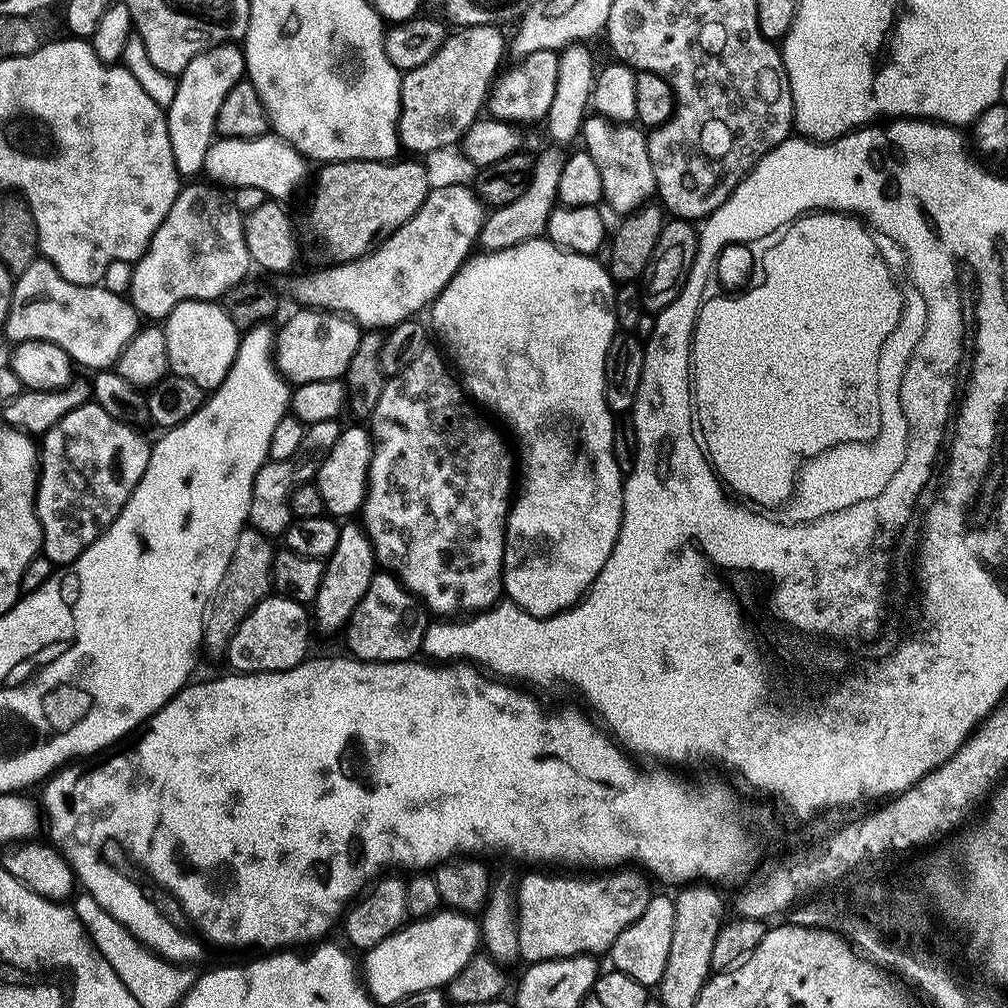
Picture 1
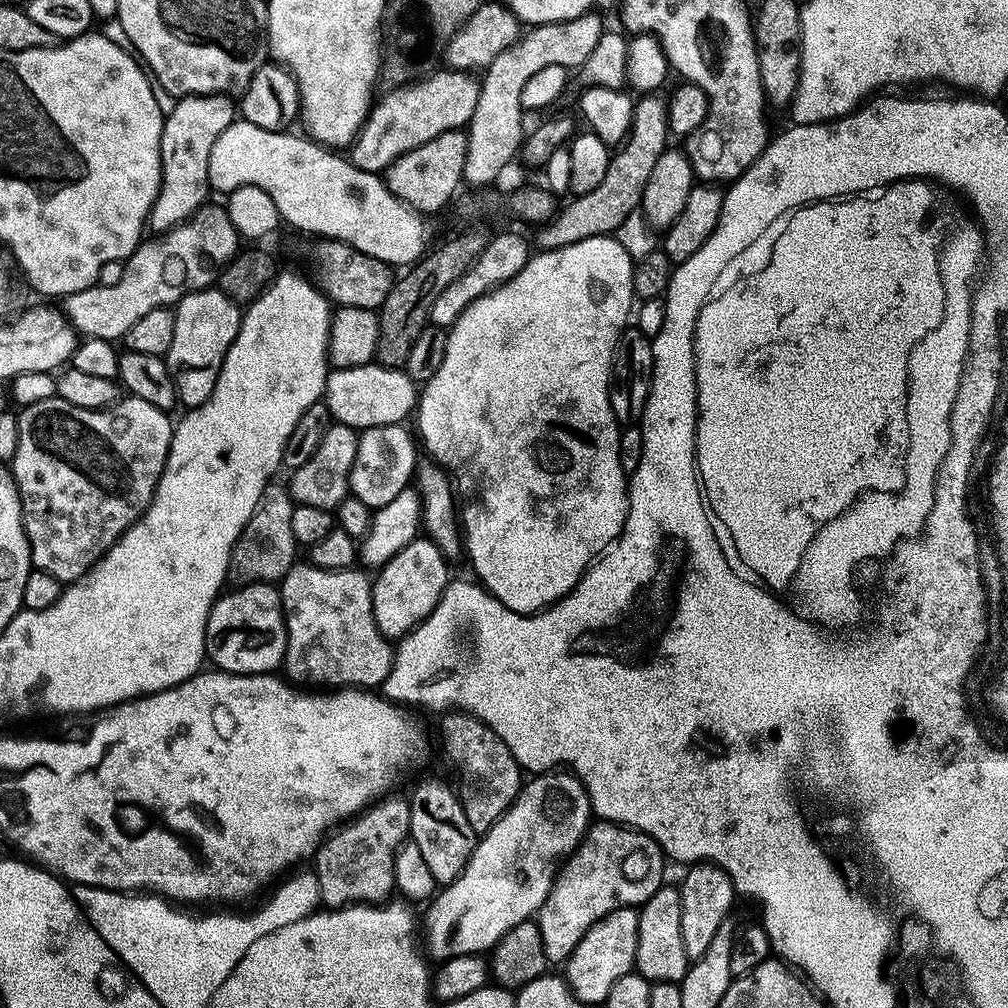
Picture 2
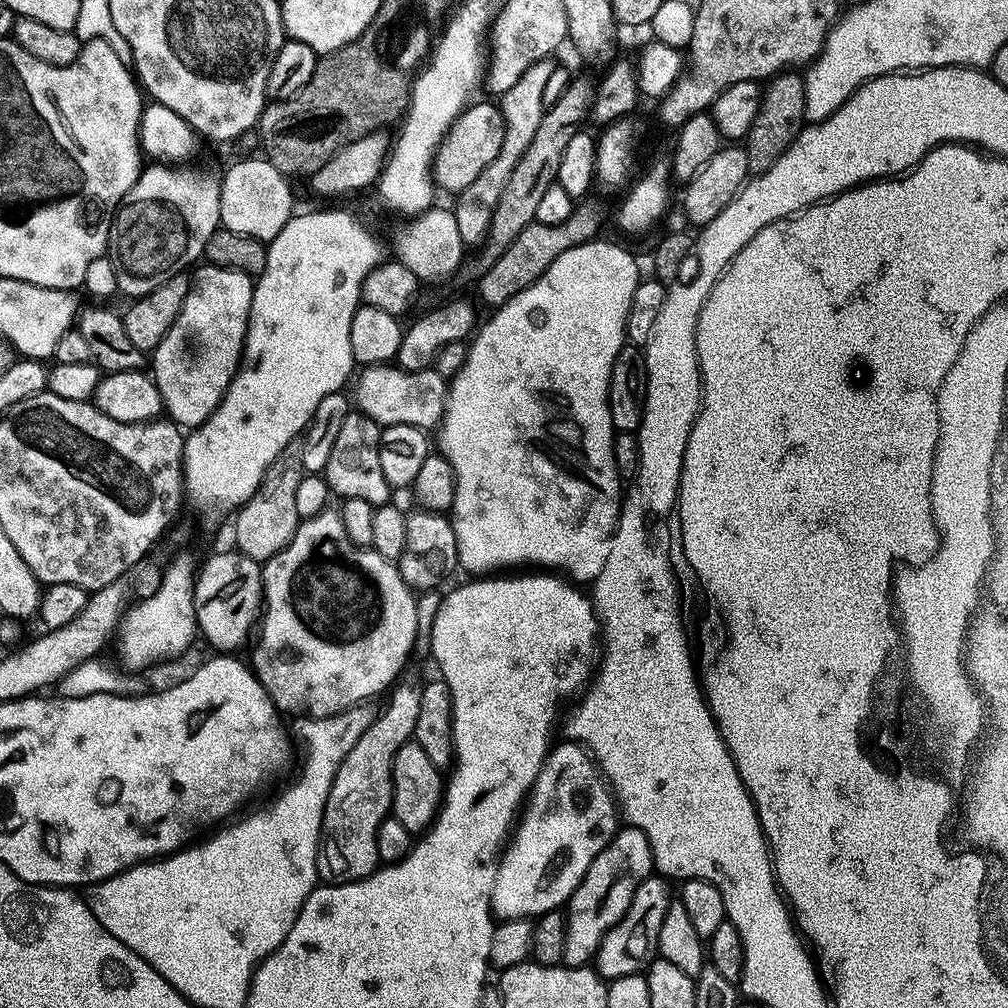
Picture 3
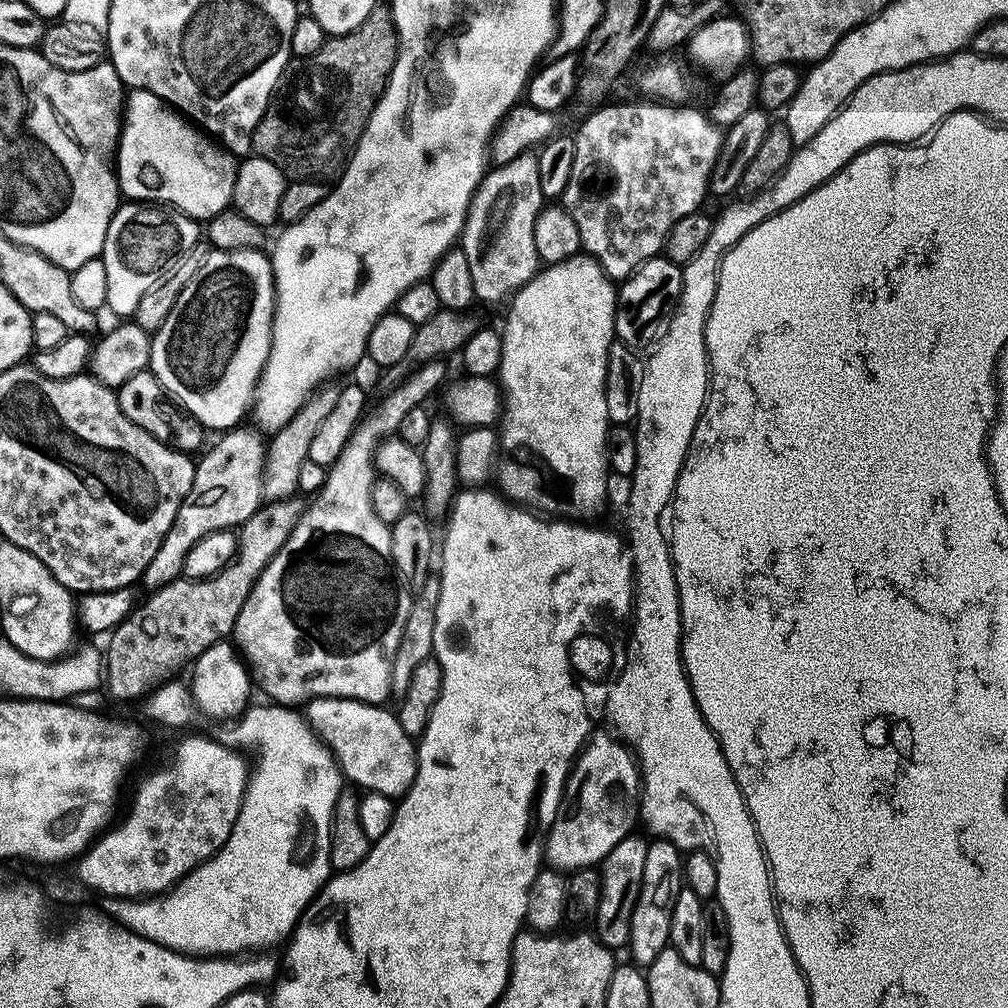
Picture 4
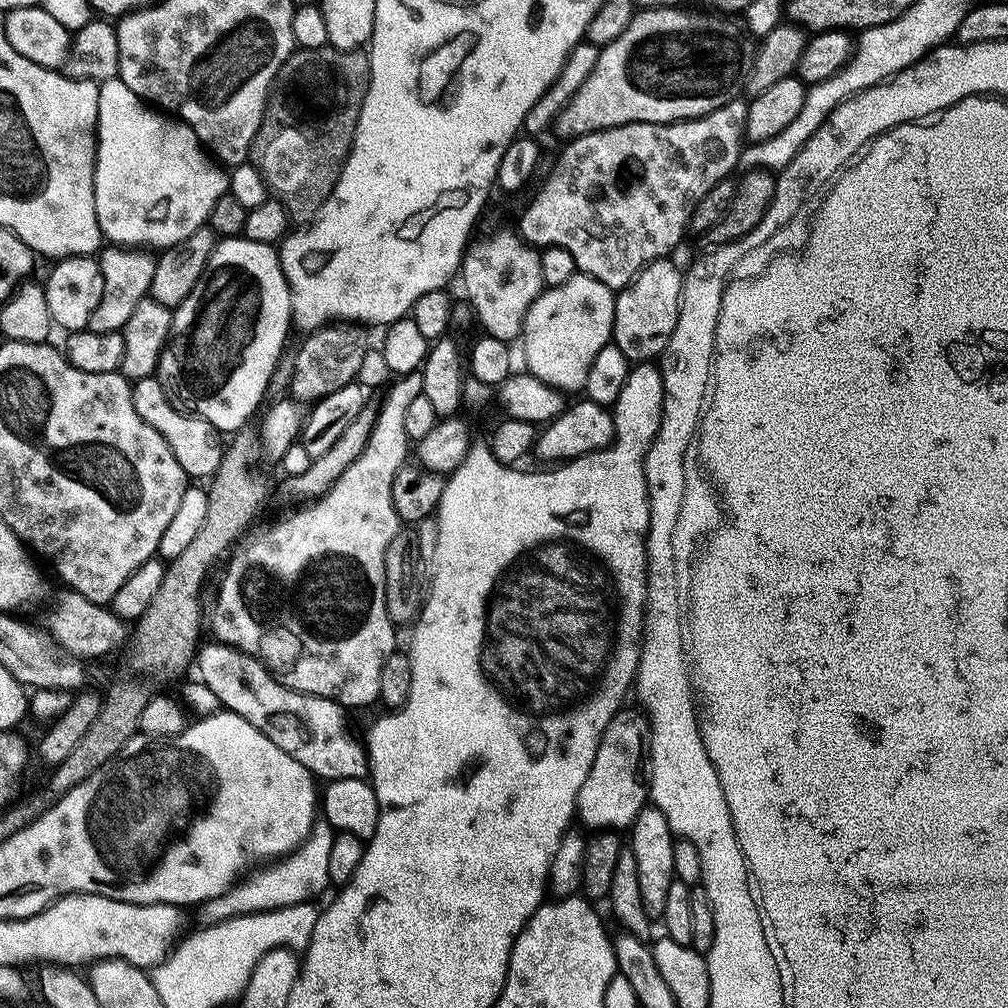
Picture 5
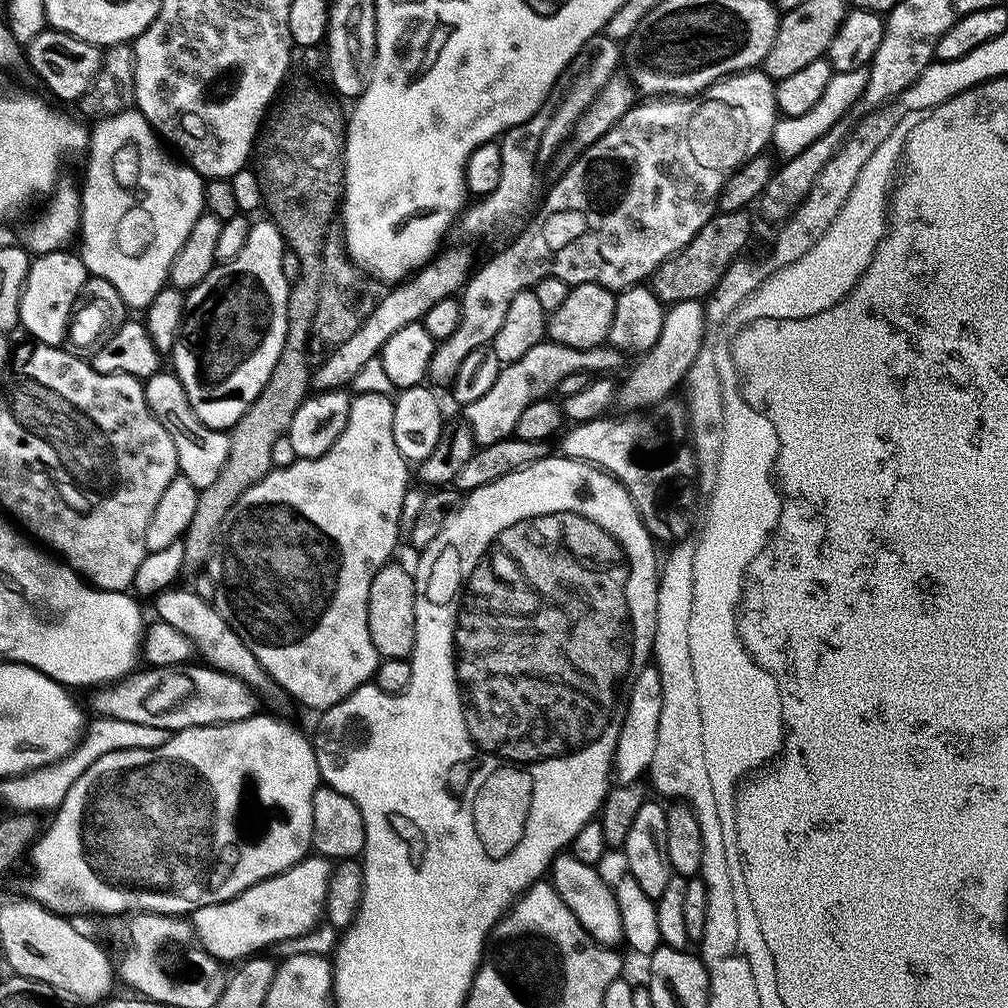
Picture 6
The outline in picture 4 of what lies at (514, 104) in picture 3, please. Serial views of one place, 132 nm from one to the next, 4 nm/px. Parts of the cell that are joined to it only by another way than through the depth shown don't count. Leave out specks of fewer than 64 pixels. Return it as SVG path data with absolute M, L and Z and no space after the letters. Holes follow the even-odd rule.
M529 154L501 168L493 167L485 176L472 199L462 237L480 304L507 305L536 279L542 265L538 246L534 246L534 226L545 207L539 155Z

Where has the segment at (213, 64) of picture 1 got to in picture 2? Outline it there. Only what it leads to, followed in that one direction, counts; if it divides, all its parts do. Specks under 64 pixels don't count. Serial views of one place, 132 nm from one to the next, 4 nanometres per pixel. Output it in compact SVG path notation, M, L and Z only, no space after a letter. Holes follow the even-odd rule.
M227 95L185 96L166 116L162 134L162 186L152 208L151 231L168 234L189 223L210 195L210 156L214 144L238 120L238 108Z

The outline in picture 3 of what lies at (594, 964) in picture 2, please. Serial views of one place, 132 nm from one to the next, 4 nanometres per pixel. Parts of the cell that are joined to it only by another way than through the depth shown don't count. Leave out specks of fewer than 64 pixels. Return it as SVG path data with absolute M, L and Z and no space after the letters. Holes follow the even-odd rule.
M656 874L646 882L642 882L642 886L638 886L638 894L626 918L622 918L617 928L606 934L598 957L598 971L605 981L611 982L618 978L647 973L657 960L662 938L662 922L666 922L666 914L674 902L668 883L667 879Z

